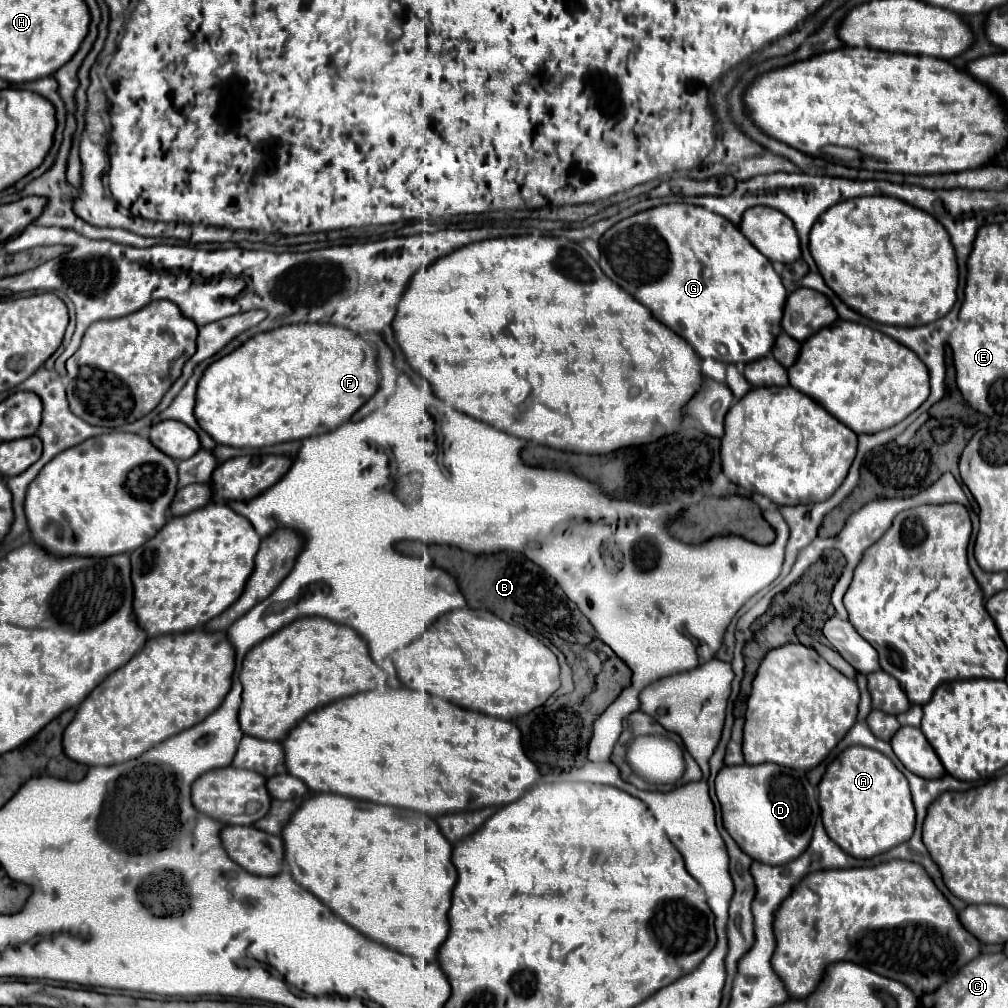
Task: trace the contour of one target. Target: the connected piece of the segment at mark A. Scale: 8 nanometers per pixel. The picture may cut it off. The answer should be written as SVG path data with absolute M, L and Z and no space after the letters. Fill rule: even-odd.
M848 747L826 769L820 785L822 823L828 837L848 855L868 859L906 843L916 827L908 779L876 749Z

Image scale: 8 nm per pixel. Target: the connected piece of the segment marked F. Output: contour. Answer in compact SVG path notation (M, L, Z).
M296 323L296 325L284 325L266 333L258 333L250 337L246 343L242 343L238 349L228 353L226 357L214 361L206 371L204 377L200 379L200 389L196 393L196 421L198 425L220 445L230 445L230 447L266 447L266 445L276 445L284 441L296 441L320 433L328 433L340 423L346 423L378 389L380 383L380 373L376 367L376 353L372 345L360 337L358 333L346 329L346 327L336 327L332 323Z

